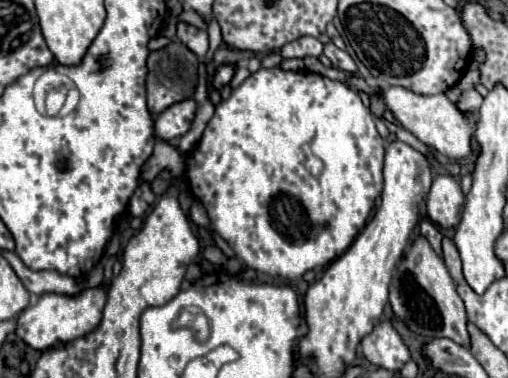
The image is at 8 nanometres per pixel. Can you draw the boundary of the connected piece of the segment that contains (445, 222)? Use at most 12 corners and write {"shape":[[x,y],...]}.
{"shape":[[438,175],[426,197],[430,221],[460,223],[464,193],[452,175]]}

